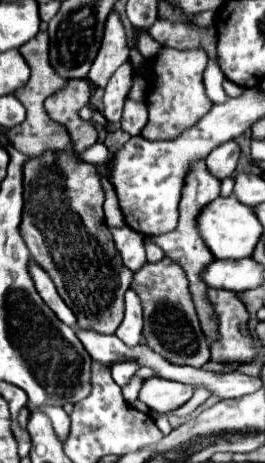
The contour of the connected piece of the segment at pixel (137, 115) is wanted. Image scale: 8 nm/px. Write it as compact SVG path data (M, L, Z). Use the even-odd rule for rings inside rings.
M126 98L124 104L124 112L122 112L122 130L128 132L130 136L138 136L142 132L142 128L148 122L148 114L146 114L146 104L144 102L134 102L130 98Z

